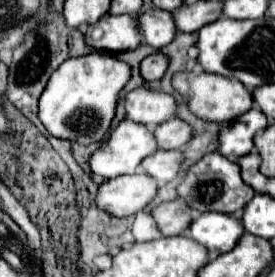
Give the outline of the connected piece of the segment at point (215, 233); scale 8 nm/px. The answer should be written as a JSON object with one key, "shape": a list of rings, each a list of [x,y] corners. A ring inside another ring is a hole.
{"shape":[[[201,214],[187,228],[187,236],[205,246],[211,258],[231,250],[243,232],[241,220],[229,214]]]}

